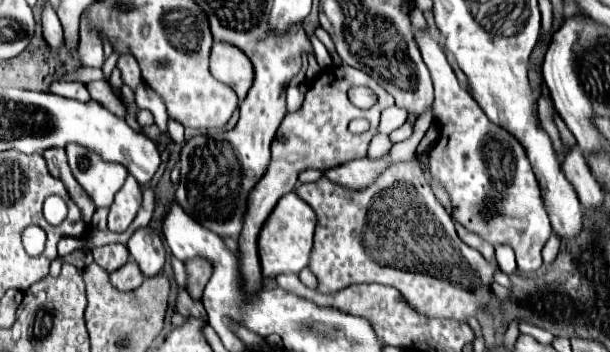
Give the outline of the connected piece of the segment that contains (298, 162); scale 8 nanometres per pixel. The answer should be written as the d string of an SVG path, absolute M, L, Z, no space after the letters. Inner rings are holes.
M331 67L321 71L321 75L313 81L313 85L309 87L303 107L295 113L285 115L285 119L281 121L277 135L273 139L271 145L271 161L267 165L265 175L257 181L257 185L251 189L249 197L247 197L247 211L243 215L243 229L239 235L239 251L237 251L237 259L239 259L239 271L241 271L241 287L245 287L243 291L247 291L249 295L255 295L255 291L261 291L261 267L259 267L259 257L257 257L257 237L259 231L265 223L265 219L269 217L269 213L273 211L273 207L277 205L277 201L295 189L297 183L297 175L303 169L319 169L319 171L327 171L333 167L339 167L347 161L353 159L361 159L367 153L367 145L371 141L371 137L375 135L377 123L379 123L379 113L383 109L383 105L379 107L371 107L371 109L357 109L349 99L347 99L347 91L353 85L363 85L369 87L375 95L381 91L381 87L377 85L377 81L373 81L367 73L363 73L361 69L353 69L353 67ZM353 119L367 119L371 123L371 131L355 135L349 131L349 123Z

